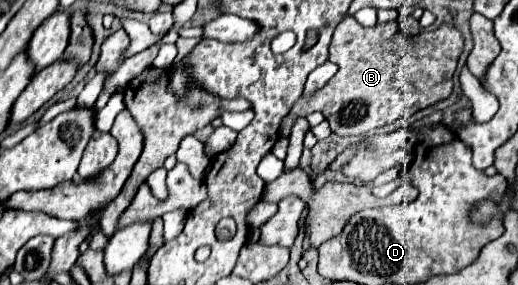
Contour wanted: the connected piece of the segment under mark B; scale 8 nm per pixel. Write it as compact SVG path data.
M346 17L336 27L330 45L330 61L340 67L338 73L314 97L296 101L296 107L282 123L282 137L288 137L298 115L312 111L322 111L338 135L364 135L446 99L452 91L452 75L462 45L464 39L452 25L406 39L398 21L362 27L352 17Z

